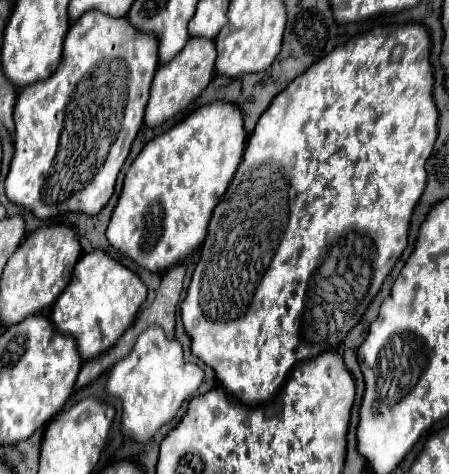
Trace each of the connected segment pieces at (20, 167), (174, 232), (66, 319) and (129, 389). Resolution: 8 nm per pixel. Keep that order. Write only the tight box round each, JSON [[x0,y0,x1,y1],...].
[[5,11,159,219],[107,101,247,273],[51,249,147,359],[107,327,203,441]]

